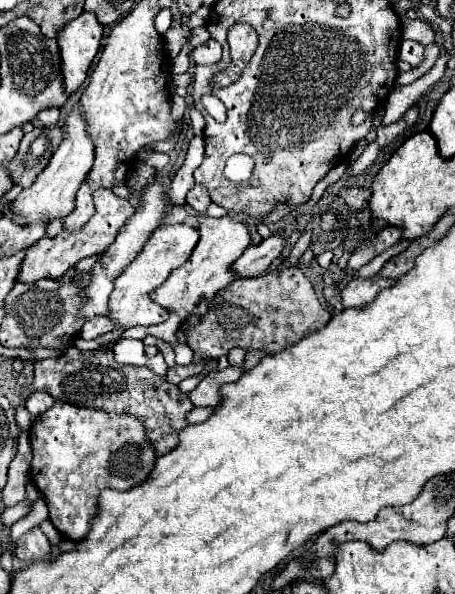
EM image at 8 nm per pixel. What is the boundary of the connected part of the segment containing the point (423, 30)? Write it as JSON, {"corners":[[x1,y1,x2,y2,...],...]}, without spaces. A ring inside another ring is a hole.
{"corners":[[407,17,401,19,401,31,403,39,416,40,424,46,436,42,436,34,431,25,419,18,415,20]]}

